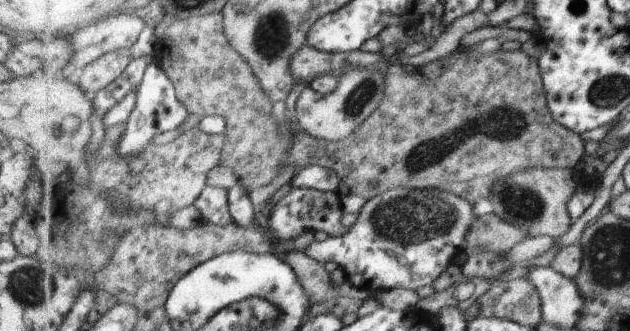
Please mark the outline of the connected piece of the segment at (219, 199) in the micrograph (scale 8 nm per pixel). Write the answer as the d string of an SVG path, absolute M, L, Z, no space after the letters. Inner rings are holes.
M207 186L199 196L194 206L200 211L202 217L214 224L224 226L229 222L235 221L229 210L227 202L228 189Z

